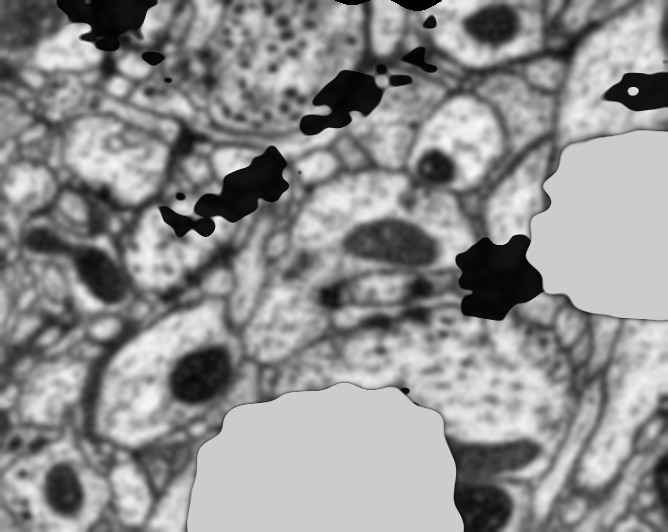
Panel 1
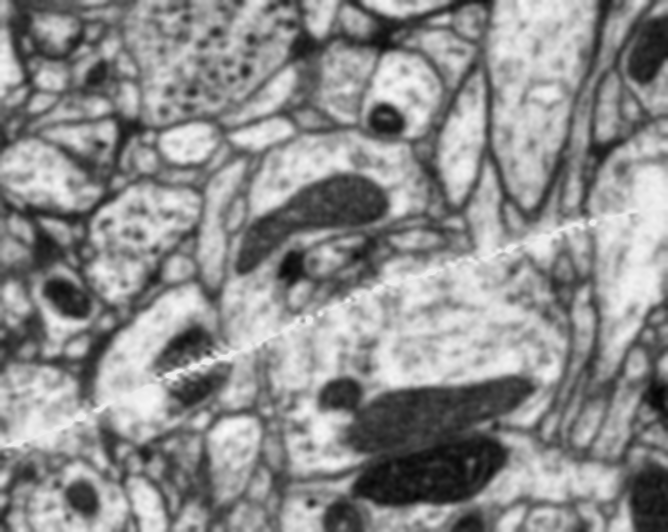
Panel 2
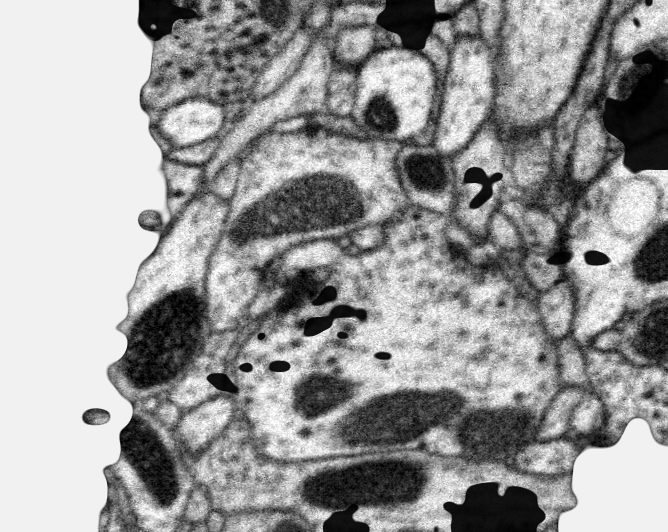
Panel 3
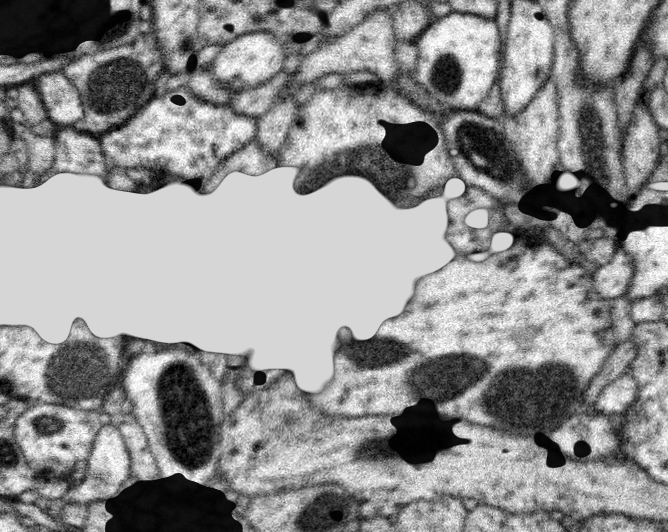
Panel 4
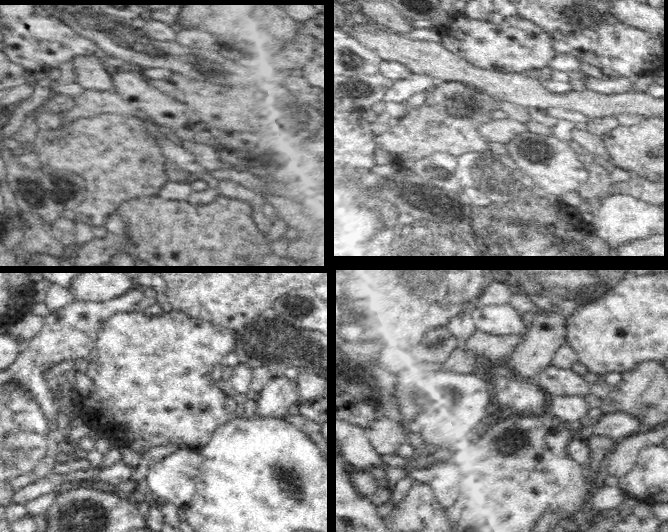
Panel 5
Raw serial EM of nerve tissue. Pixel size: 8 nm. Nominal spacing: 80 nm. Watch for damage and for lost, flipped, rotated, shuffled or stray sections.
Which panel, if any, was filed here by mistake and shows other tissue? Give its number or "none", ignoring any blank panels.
5

